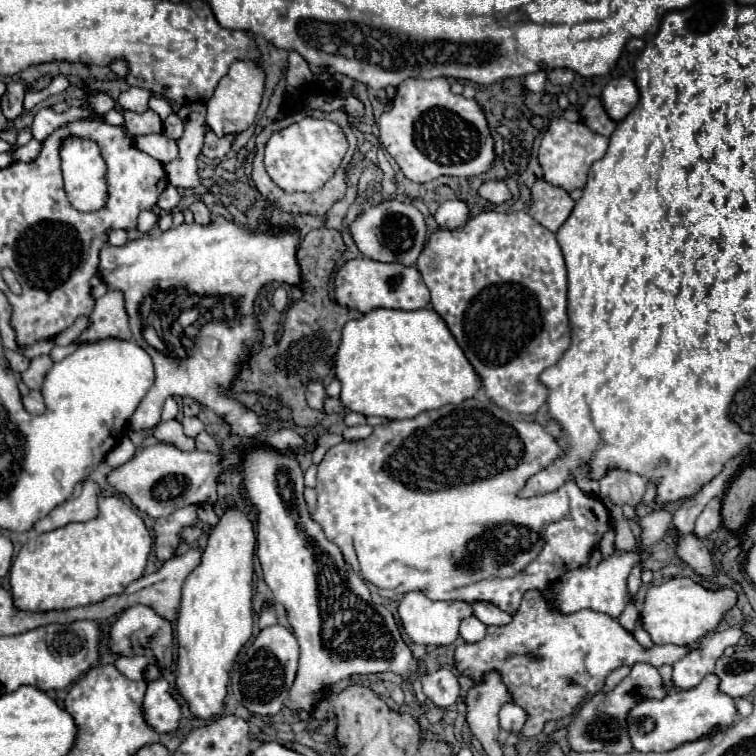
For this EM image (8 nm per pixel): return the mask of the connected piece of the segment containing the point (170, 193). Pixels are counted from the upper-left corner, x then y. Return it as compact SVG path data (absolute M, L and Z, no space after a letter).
M167 186L167 188L163 190L163 194L161 194L161 198L159 198L157 204L161 206L161 210L171 212L171 210L179 204L179 200L181 200L181 196L179 196L177 188L175 188L175 186Z

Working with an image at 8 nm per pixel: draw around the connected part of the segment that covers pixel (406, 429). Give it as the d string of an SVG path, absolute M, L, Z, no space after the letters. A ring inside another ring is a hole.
M469 398L469 400L463 400L461 404L447 404L447 406L441 406L437 410L421 412L419 416L409 418L409 420L389 420L387 424L375 426L371 436L367 436L365 440L341 442L337 446L333 446L331 450L327 450L323 462L319 464L319 472L317 472L317 486L315 486L315 490L317 490L317 506L311 512L311 518L323 528L327 540L337 544L341 552L343 552L344 558L350 549L356 552L362 579L365 583L371 583L376 586L383 598L390 598L391 596L392 599L398 599L408 592L419 591L423 592L431 600L449 600L449 594L453 590L461 588L461 586L469 586L469 584L475 584L475 582L481 582L481 580L487 580L487 578L511 578L511 576L519 574L541 552L541 548L545 544L545 538L543 538L545 526L553 524L553 522L557 522L561 518L571 516L577 508L581 508L581 512L585 512L587 506L593 502L591 510L587 510L585 514L593 514L597 518L601 536L607 532L607 528L609 528L607 526L607 516L609 516L607 508L597 498L585 496L577 488L575 480L569 480L557 492L547 494L547 496L535 496L535 498L519 498L517 496L517 492L525 486L527 478L537 474L537 470L543 470L559 454L563 454L561 444L551 434L547 434L537 422L515 422L515 418L509 412L501 410L499 406L483 404L477 398Z

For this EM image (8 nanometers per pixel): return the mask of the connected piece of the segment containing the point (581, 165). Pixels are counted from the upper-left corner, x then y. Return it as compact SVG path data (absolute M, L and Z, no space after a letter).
M553 114L539 146L539 164L543 168L543 178L547 182L553 182L555 186L565 188L567 192L583 188L589 166L605 156L607 144L609 140L605 136L591 132L583 122L569 122L561 114Z

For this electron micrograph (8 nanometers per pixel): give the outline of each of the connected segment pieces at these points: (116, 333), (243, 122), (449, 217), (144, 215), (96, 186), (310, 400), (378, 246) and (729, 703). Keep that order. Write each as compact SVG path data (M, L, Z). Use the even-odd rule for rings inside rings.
M109 290L105 296L97 298L95 310L89 316L89 328L79 336L83 342L95 342L103 338L131 340L129 318L125 312L123 294L119 290Z
M233 62L227 76L221 78L213 96L207 100L207 126L217 134L239 134L247 130L259 112L261 94L265 88L265 72L255 62Z
M447 200L439 204L435 212L435 222L439 228L461 228L469 218L469 208L461 200Z
M145 210L145 212L141 212L139 214L139 230L141 232L149 232L153 226L157 224L157 216L151 212L151 210Z
M69 136L61 142L59 156L61 156L65 192L67 192L69 202L73 204L73 208L77 208L79 212L97 212L97 210L101 210L105 206L109 194L107 194L107 180L105 180L107 164L101 156L101 150L99 150L97 142L93 142L89 138Z
M311 380L305 388L305 398L307 398L307 404L311 408L317 408L317 410L323 410L323 400L325 400L325 388L321 382L315 382Z
M385 200L357 216L357 220L351 224L351 234L363 256L377 262L393 262L401 266L415 266L427 240L423 214L413 204L399 200Z
M707 674L693 690L675 690L663 700L645 700L629 712L629 736L639 752L669 752L681 744L711 738L737 720L735 700L717 690L717 678Z

